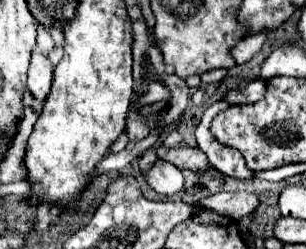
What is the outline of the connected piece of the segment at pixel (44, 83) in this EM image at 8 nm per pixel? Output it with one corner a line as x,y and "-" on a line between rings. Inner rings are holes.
33,53
31,55
31,65
29,65
29,91
33,97
43,101
49,95
51,89
51,79
53,79
53,63
43,55
43,53

